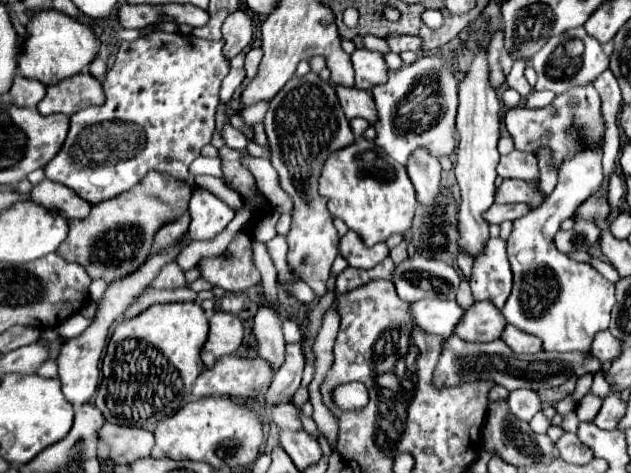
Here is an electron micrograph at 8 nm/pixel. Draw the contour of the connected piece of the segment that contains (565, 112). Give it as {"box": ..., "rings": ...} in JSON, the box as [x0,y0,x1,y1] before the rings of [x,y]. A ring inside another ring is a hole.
{"box":[505,85,605,169],"rings":[[[589,85],[589,89],[573,89],[573,93],[559,95],[553,99],[551,105],[547,105],[543,109],[513,107],[505,113],[505,125],[507,125],[507,131],[511,133],[511,137],[515,139],[515,149],[525,149],[533,155],[539,155],[539,149],[543,149],[543,147],[551,149],[551,163],[555,169],[559,169],[567,159],[575,157],[581,149],[597,147],[605,139],[605,121],[603,121],[603,113],[601,113],[601,99],[597,97],[597,91],[593,85]]]}

